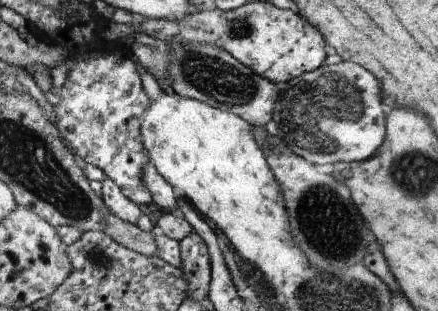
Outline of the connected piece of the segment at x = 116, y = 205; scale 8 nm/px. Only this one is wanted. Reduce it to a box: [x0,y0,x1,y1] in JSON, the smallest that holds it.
[102,174,143,224]

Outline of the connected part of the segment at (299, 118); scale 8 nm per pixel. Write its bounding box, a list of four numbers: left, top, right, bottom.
[273,62,386,165]

